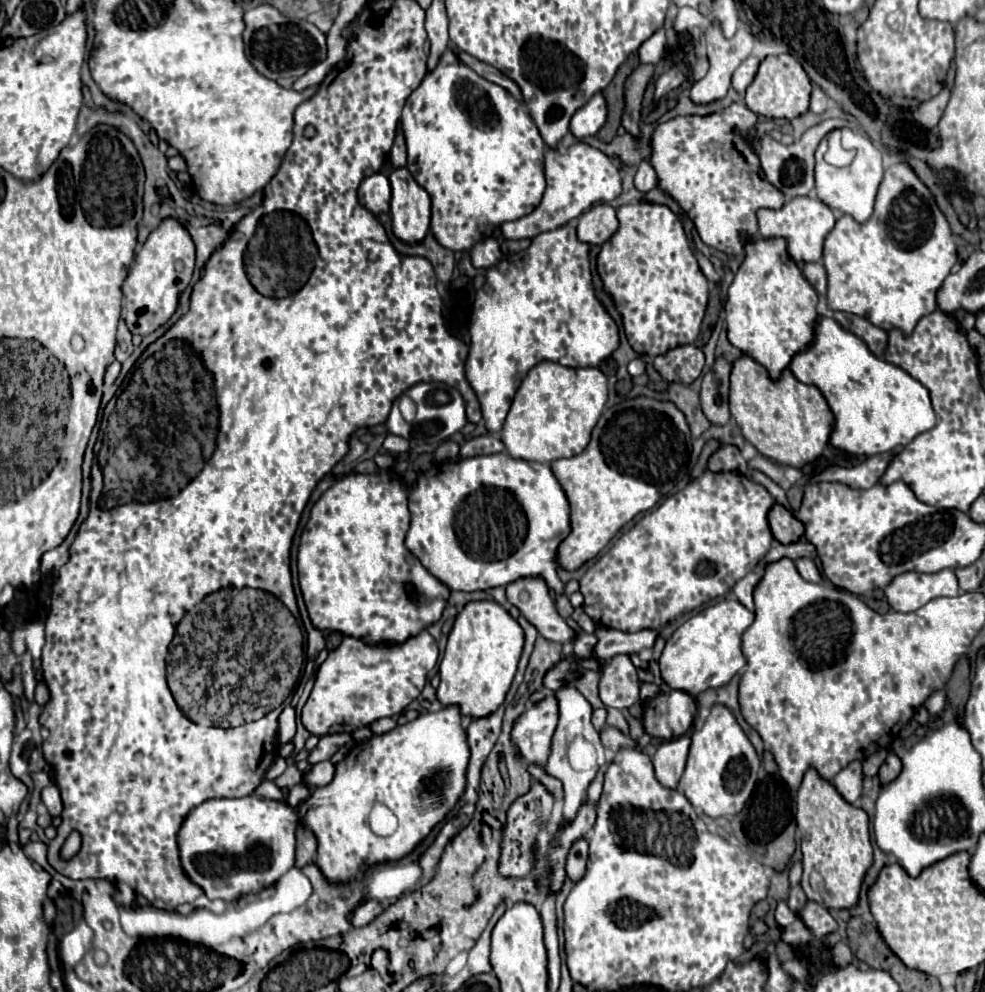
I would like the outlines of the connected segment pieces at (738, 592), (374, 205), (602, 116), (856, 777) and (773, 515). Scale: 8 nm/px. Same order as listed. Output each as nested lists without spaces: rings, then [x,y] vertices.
[[[750,571],[748,575],[744,575],[744,579],[740,579],[740,583],[736,583],[736,587],[732,589],[736,599],[748,609],[748,611],[754,611],[754,601],[752,601],[752,593],[754,593],[754,587],[756,583],[760,581],[760,575]]]
[[[382,173],[366,177],[358,187],[360,203],[376,215],[386,213],[390,209],[390,197],[392,197],[390,183],[388,183],[388,177]]]
[[[596,93],[584,107],[580,107],[570,119],[570,133],[578,139],[596,135],[606,121],[606,101],[602,93]]]
[[[852,761],[848,763],[848,767],[844,767],[844,771],[840,771],[832,783],[838,789],[838,793],[848,801],[848,803],[856,803],[862,795],[862,761]]]
[[[774,505],[768,513],[768,521],[772,527],[772,535],[782,543],[796,543],[804,535],[804,525],[794,517],[792,511],[784,509],[782,505]]]

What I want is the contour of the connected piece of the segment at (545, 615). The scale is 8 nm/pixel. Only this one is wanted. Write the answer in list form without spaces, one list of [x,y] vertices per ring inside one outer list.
[[[516,579],[516,583],[508,583],[506,597],[542,637],[558,643],[572,643],[574,631],[558,615],[544,579]]]

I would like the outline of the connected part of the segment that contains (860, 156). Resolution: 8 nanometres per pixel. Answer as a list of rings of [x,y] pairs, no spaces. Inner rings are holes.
[[[858,135],[856,139],[856,157],[848,167],[834,167],[824,161],[824,153],[828,149],[828,139],[824,139],[816,149],[816,193],[818,199],[824,201],[830,209],[838,209],[842,213],[852,215],[858,223],[864,223],[870,219],[874,209],[874,197],[878,191],[878,185],[882,181],[882,153],[878,147],[872,145],[872,141],[864,135]]]

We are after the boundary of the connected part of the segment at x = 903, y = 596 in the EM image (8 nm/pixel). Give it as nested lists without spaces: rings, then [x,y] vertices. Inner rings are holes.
[[[942,569],[932,575],[906,571],[904,575],[896,575],[896,579],[884,587],[884,595],[894,611],[910,613],[936,597],[958,595],[958,579],[952,569]]]

